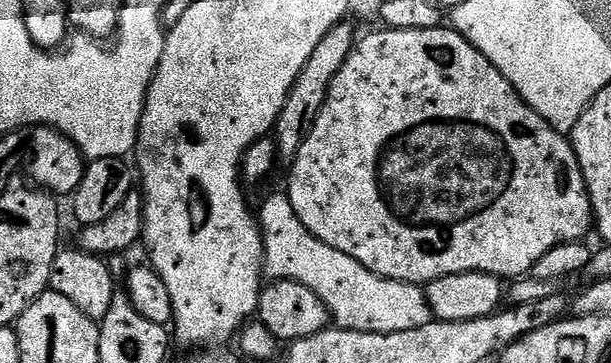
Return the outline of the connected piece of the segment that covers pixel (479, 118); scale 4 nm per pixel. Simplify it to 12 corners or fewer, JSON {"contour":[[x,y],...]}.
{"contour":[[461,32],[361,35],[286,195],[366,270],[523,278],[571,139]]}

